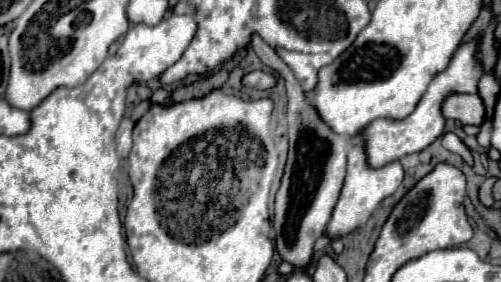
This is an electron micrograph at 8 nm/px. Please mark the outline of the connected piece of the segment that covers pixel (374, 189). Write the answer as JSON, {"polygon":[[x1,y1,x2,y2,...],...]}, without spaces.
{"polygon":[[357,143,357,147,353,147,349,151,349,163,347,163,347,177,345,177,345,185,343,185,343,191,341,191,341,197,335,205,335,211,333,211,333,217,327,225,327,235,331,239,335,237,343,237,351,231,355,231,357,227,365,225,365,221,371,217,371,213,377,209,377,205,393,195,397,191,397,187,403,183,403,167,399,161,393,161,385,167,379,167,379,169,373,169,369,167,369,163,365,163,365,147,361,147,361,143]]}

